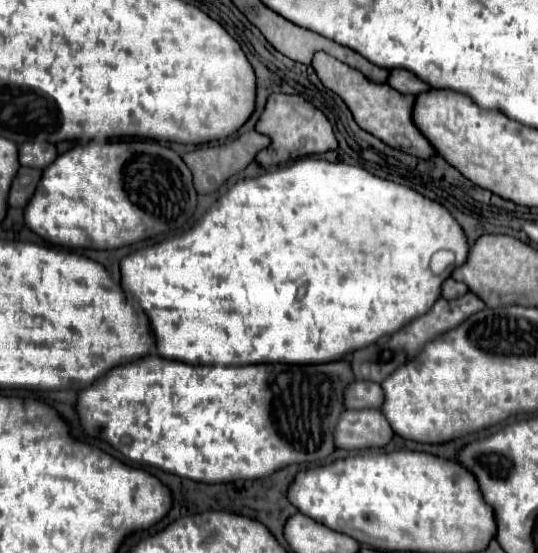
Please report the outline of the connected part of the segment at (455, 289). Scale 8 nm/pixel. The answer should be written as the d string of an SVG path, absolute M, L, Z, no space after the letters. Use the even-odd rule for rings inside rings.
M447 278L443 284L441 284L441 298L459 298L467 292L467 286L463 282L455 282L451 278Z

